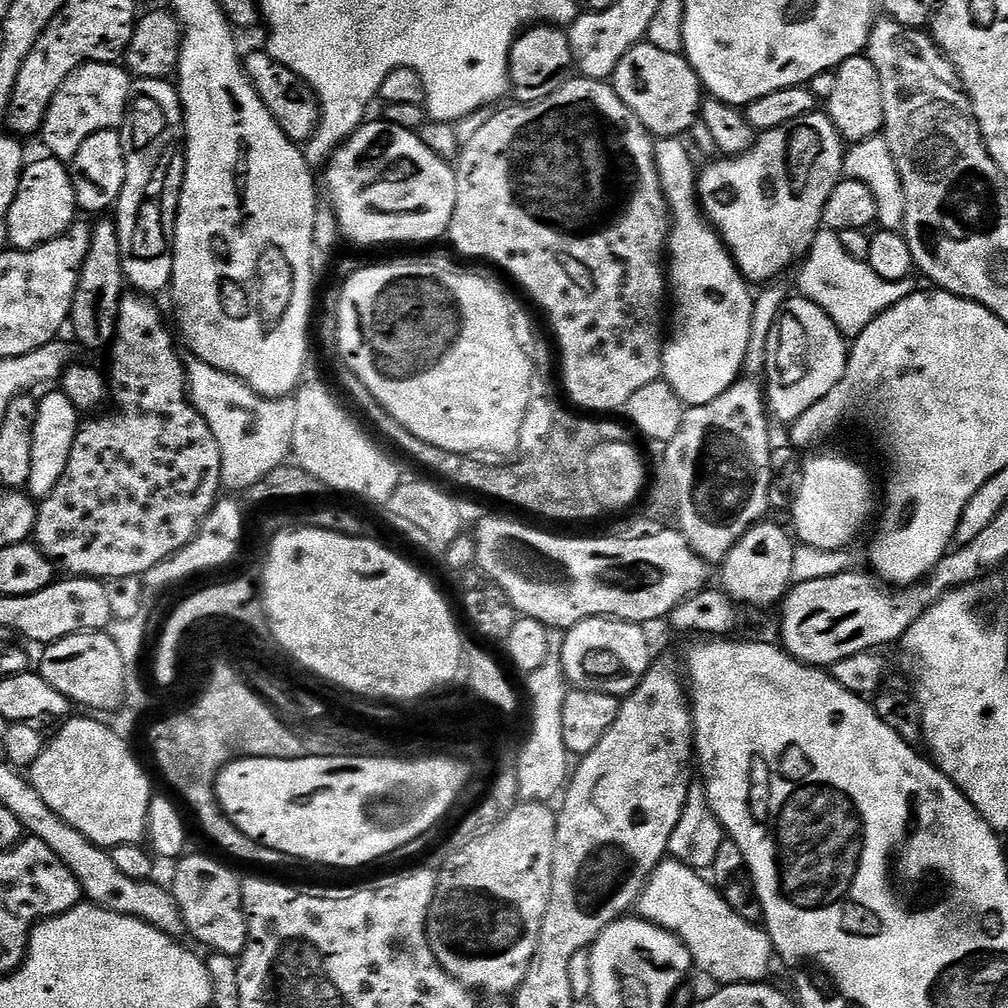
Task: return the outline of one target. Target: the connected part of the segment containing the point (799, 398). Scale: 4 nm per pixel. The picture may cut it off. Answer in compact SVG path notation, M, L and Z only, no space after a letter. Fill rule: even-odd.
M796 294L784 301L780 316L774 322L774 326L768 335L766 346L766 358L764 359L764 372L768 376L766 383L766 407L773 417L776 416L784 423L784 426L791 426L796 419L810 406L817 404L844 376L848 365L849 345L846 338L834 326L834 322L817 304L804 299Z

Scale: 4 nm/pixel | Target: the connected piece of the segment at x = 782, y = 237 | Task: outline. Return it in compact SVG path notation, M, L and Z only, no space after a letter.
M817 110L786 122L786 126L759 133L750 150L740 156L716 158L705 172L703 169L699 173L700 207L704 209L708 223L728 247L732 261L745 280L756 286L767 285L783 277L780 275L792 263L795 265L808 255L824 223L826 202L842 179L845 153L845 141L841 140L834 122L823 111Z

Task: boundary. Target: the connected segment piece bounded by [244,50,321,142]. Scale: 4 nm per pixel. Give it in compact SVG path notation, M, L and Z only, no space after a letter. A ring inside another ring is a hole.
M266 50L247 53L244 60L244 70L252 79L252 85L262 98L262 102L270 110L272 117L278 122L278 126L294 142L307 142L316 133L316 127L320 125L320 100L316 97L316 90L309 84L305 77L294 74L290 66L282 66Z

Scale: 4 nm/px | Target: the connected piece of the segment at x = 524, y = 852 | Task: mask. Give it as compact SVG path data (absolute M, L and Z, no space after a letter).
M547 803L517 804L505 820L490 830L490 834L451 856L439 869L436 897L428 909L428 944L436 955L437 964L473 993L485 992L488 998L511 997L526 978L528 967L536 956L542 922L552 901L554 878L557 813L548 808Z

